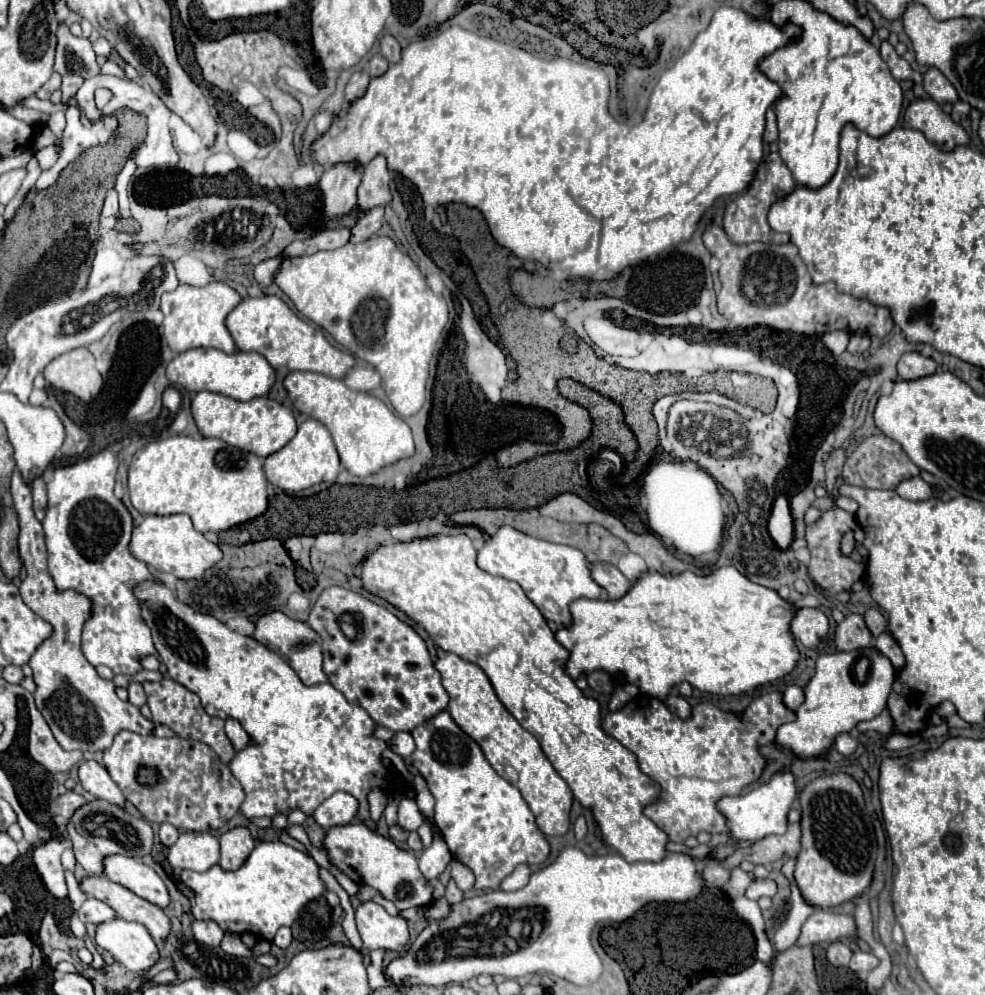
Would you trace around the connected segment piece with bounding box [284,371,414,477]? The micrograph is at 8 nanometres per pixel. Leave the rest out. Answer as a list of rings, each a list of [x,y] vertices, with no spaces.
[[[292,371],[284,379],[284,387],[300,413],[314,417],[328,427],[340,453],[340,461],[352,475],[372,475],[380,467],[414,453],[414,441],[406,421],[394,415],[378,397],[348,389],[344,379],[334,379],[310,371]]]

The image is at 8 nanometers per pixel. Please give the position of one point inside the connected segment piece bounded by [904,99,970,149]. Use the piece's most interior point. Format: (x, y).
(926, 115)

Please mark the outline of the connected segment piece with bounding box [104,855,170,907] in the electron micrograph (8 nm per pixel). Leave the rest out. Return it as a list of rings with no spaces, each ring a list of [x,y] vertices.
[[[108,855],[104,859],[104,877],[130,889],[138,897],[142,897],[158,907],[164,907],[170,901],[162,879],[156,875],[156,871],[152,867],[144,865],[140,857]]]

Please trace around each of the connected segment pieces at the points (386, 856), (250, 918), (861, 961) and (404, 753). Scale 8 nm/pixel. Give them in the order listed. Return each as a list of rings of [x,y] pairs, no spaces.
[[[348,823],[328,829],[324,835],[324,849],[334,867],[338,867],[352,881],[378,889],[398,909],[424,907],[432,901],[432,887],[420,873],[416,855],[402,851],[392,839],[382,837],[366,823]]]
[[[280,841],[256,843],[254,851],[236,871],[226,871],[220,865],[212,865],[204,873],[182,871],[180,879],[194,891],[194,903],[190,909],[194,919],[210,919],[216,921],[224,933],[248,933],[266,941],[272,941],[278,927],[290,927],[298,917],[298,911],[308,901],[324,893],[316,861],[310,855]]]
[[[858,951],[852,955],[852,961],[850,961],[850,969],[854,973],[866,973],[870,969],[874,969],[878,965],[878,959],[872,955],[872,953],[864,953],[864,951]]]
[[[396,733],[396,735],[388,741],[388,747],[390,747],[396,755],[408,759],[408,757],[412,755],[412,751],[414,751],[412,735],[410,735],[410,733]]]

